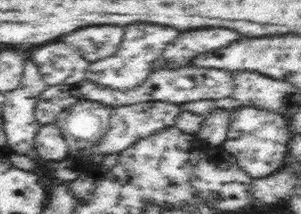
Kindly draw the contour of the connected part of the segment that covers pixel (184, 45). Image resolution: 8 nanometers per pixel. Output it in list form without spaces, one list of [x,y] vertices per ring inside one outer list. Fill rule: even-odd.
[[[199,28],[199,30],[187,30],[181,32],[171,46],[163,52],[165,62],[169,68],[187,66],[189,60],[201,52],[211,52],[217,48],[223,48],[235,40],[239,40],[241,34],[235,30],[225,28]]]

